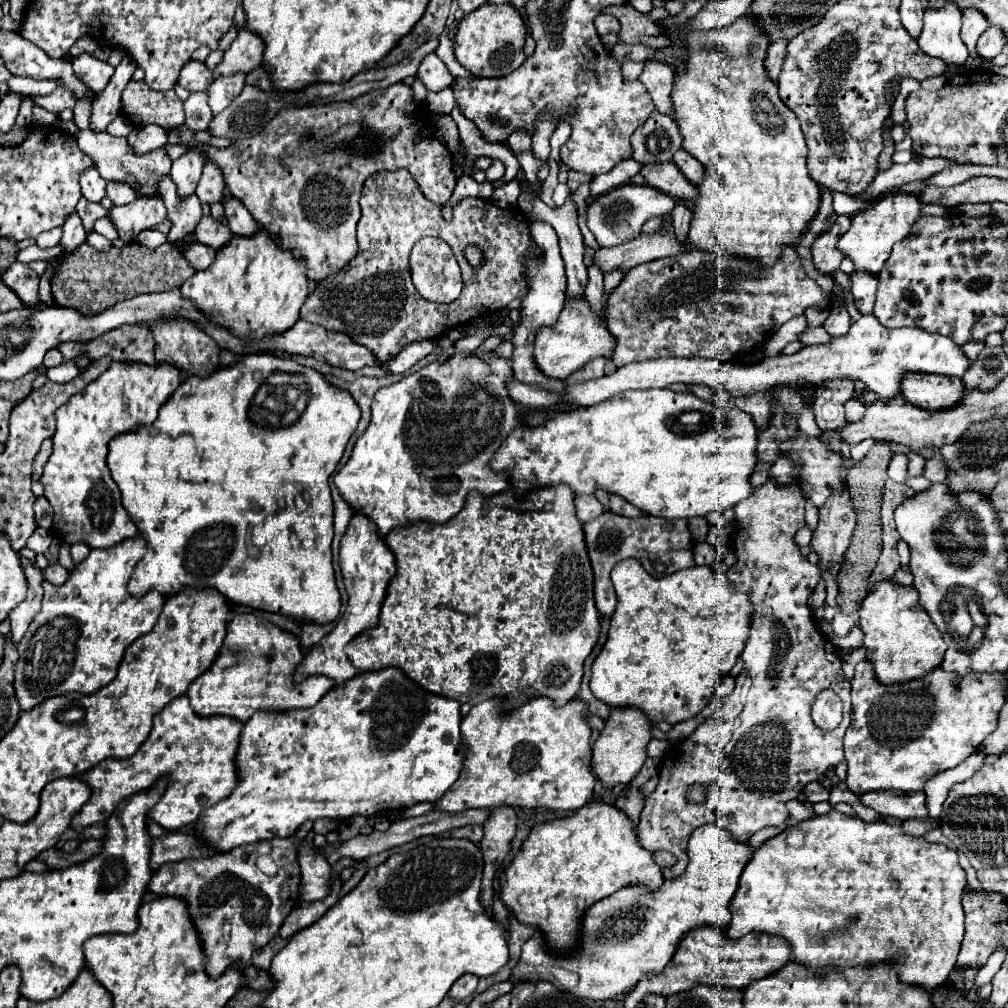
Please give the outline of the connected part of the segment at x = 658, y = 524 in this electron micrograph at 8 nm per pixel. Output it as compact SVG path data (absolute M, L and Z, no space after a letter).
M605 511L599 519L593 519L585 525L585 541L591 555L591 565L595 571L595 601L601 615L611 615L617 605L617 595L611 583L611 569L629 557L635 557L643 567L657 575L655 563L665 565L665 573L675 573L695 565L693 561L693 537L685 519L663 519L663 517L625 517L613 511Z

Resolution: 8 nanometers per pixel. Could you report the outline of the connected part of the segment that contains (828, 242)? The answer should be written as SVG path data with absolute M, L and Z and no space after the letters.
M837 215L831 229L821 233L811 245L815 267L825 275L831 271L837 271L843 261L843 253L835 247L835 243L837 243L839 235L843 235L847 231L849 221L851 221L851 215Z

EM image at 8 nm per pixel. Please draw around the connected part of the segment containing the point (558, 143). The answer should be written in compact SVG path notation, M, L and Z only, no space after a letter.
M561 121L561 123L557 125L556 130L550 138L551 152L549 158L555 159L555 161L557 161L558 164L561 163L559 155L560 148L568 140L570 134L571 125L569 125L569 123L565 123L565 121Z

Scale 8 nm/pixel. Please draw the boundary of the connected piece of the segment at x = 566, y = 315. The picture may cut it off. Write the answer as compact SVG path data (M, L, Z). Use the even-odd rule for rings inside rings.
M581 295L579 299L567 299L565 307L551 327L541 327L535 335L535 363L537 367L555 379L567 379L571 373L585 367L589 361L599 357L609 357L615 351L617 339L607 329L605 315L599 315L591 311L591 303L587 303L587 297Z

